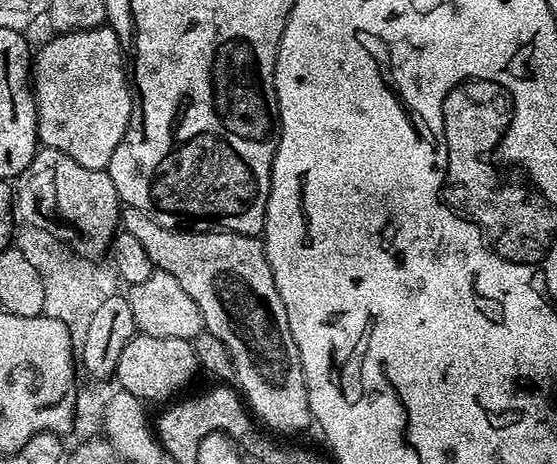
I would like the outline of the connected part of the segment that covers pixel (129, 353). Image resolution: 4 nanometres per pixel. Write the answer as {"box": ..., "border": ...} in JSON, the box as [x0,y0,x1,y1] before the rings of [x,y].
{"box":[114,333,198,403],"border":[[[140,333],[126,343],[122,351],[122,359],[118,359],[118,367],[114,381],[123,392],[139,397],[145,403],[164,401],[175,398],[198,374],[196,364],[196,346],[186,339],[154,339],[154,335]]]}

